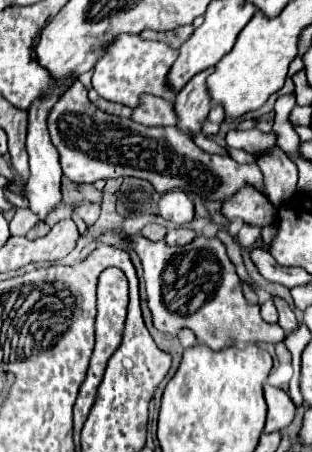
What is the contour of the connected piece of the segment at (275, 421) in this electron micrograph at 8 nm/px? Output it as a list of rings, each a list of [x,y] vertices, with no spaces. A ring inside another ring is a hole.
[[[269,383],[263,385],[263,393],[265,393],[265,401],[267,401],[267,423],[265,423],[265,433],[273,433],[273,431],[281,431],[285,429],[295,415],[295,405],[291,401],[291,397],[277,387],[271,387]]]

